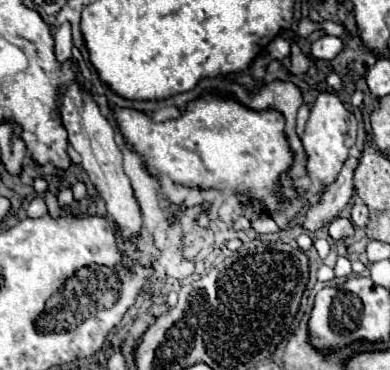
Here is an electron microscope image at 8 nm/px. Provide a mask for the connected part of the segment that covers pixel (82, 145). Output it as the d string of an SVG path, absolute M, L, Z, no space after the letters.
M71 83L63 91L61 117L63 117L65 129L69 131L69 143L81 155L81 167L89 175L99 197L105 201L107 213L113 217L113 221L119 229L119 235L123 239L137 237L141 231L141 225L143 225L143 217L141 217L139 203L133 195L131 179L123 171L123 155L115 143L115 131L113 131L111 123L101 115L91 93L79 83Z

